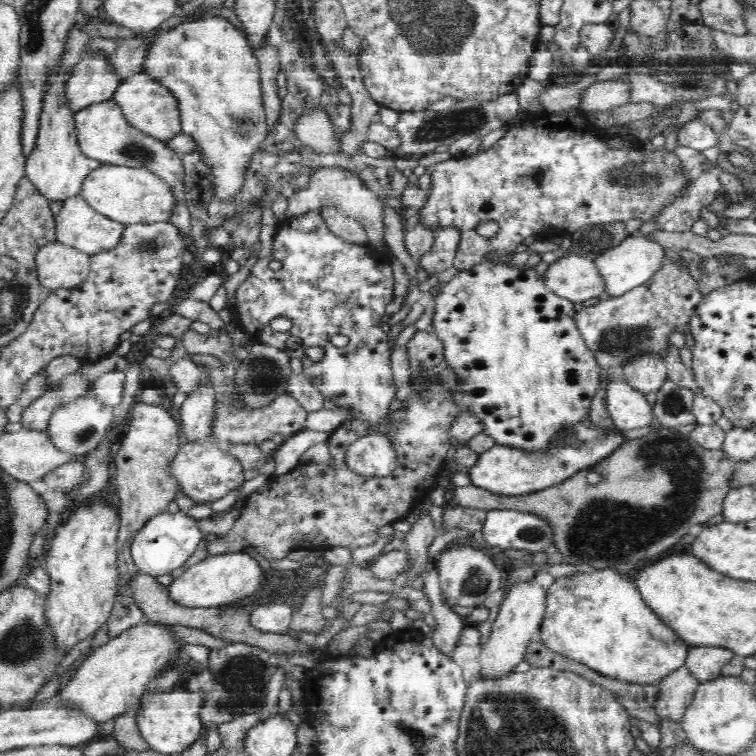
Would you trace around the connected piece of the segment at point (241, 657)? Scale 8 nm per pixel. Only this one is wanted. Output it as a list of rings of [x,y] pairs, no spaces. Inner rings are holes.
[[[230,643],[228,646],[220,648],[220,650],[212,650],[207,669],[200,669],[187,677],[187,680],[184,682],[187,688],[207,690],[211,694],[207,696],[207,702],[204,703],[201,712],[203,726],[210,726],[210,724],[211,726],[218,726],[228,722],[228,720],[232,720],[232,718],[236,718],[236,716],[256,712],[261,708],[266,700],[270,674],[272,674],[272,668],[258,658],[261,651],[264,650],[245,643]]]

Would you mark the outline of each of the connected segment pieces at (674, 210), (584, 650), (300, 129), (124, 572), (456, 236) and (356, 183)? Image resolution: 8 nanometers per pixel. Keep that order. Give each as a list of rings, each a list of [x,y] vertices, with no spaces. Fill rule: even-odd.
[[[719,165],[708,172],[702,172],[702,176],[691,184],[687,195],[678,203],[672,203],[655,222],[658,222],[660,228],[666,232],[690,231],[692,224],[702,217],[705,209],[715,204],[718,199],[716,195],[723,191],[718,179],[722,172]]]
[[[596,567],[589,572],[556,579],[547,590],[538,639],[552,651],[569,656],[602,674],[640,683],[658,683],[666,673],[685,664],[690,649],[646,604],[635,578],[630,578],[623,570],[612,567]]]
[[[324,113],[306,115],[302,117],[294,128],[295,133],[301,137],[304,144],[311,146],[320,153],[337,154],[338,144],[334,143],[332,123]]]
[[[138,402],[129,410],[130,423],[125,426],[125,435],[114,458],[113,474],[115,489],[120,499],[117,561],[119,562],[120,585],[126,586],[131,575],[137,572],[129,545],[138,529],[152,516],[167,510],[169,503],[178,498],[176,481],[168,477],[168,464],[178,450],[178,422],[172,419],[166,406]]]
[[[448,224],[435,229],[432,248],[418,260],[423,271],[436,274],[450,268],[457,255],[462,233],[457,226]]]
[[[324,168],[316,173],[306,188],[287,199],[287,216],[298,215],[308,210],[319,210],[325,205],[339,208],[346,216],[350,216],[364,229],[370,242],[383,243],[387,233],[388,202],[378,198],[370,189],[364,187],[360,179],[338,168]]]

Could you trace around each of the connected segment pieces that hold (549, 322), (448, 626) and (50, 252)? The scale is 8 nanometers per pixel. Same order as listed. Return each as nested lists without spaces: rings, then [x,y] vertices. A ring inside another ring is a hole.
[[[489,249],[484,256],[480,256],[480,260],[476,260],[476,264],[470,264],[468,268],[461,269],[448,284],[442,285],[440,294],[434,298],[436,300],[436,314],[433,316],[432,327],[444,341],[447,364],[456,370],[454,379],[463,396],[463,404],[466,405],[467,410],[477,414],[484,421],[485,432],[494,436],[497,444],[540,448],[554,432],[564,428],[564,424],[570,424],[572,420],[580,420],[581,417],[589,415],[590,402],[592,402],[598,387],[598,363],[580,331],[577,330],[574,319],[577,311],[574,310],[574,302],[563,298],[563,296],[558,296],[547,285],[545,274],[540,274],[535,266],[519,264],[515,260],[515,254],[515,251]]]
[[[436,569],[430,570],[428,580],[426,580],[422,589],[430,597],[431,614],[436,622],[435,631],[431,633],[433,646],[442,655],[452,659],[452,654],[454,654],[458,643],[459,633],[465,626],[465,615],[458,610],[451,609],[444,602]]]
[[[57,240],[40,248],[36,264],[40,284],[52,290],[84,282],[91,269],[90,254]]]

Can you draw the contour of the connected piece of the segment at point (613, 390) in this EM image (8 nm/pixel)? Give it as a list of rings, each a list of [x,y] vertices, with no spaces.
[[[619,374],[608,385],[606,400],[613,424],[623,430],[652,424],[655,413],[646,400],[645,392],[634,388]]]

